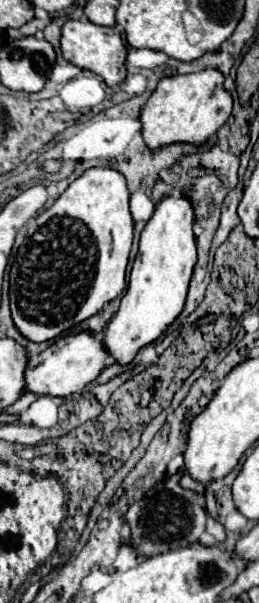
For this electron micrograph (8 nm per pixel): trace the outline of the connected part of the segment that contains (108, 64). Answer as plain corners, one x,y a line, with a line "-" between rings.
69,19
69,21
65,21
63,31
61,31
61,51
63,51
63,59
67,59
69,63
73,63
81,69
89,69
89,71
101,75
109,87
117,87
119,83
125,81
127,47
125,47
121,35
113,27
99,27
91,21

